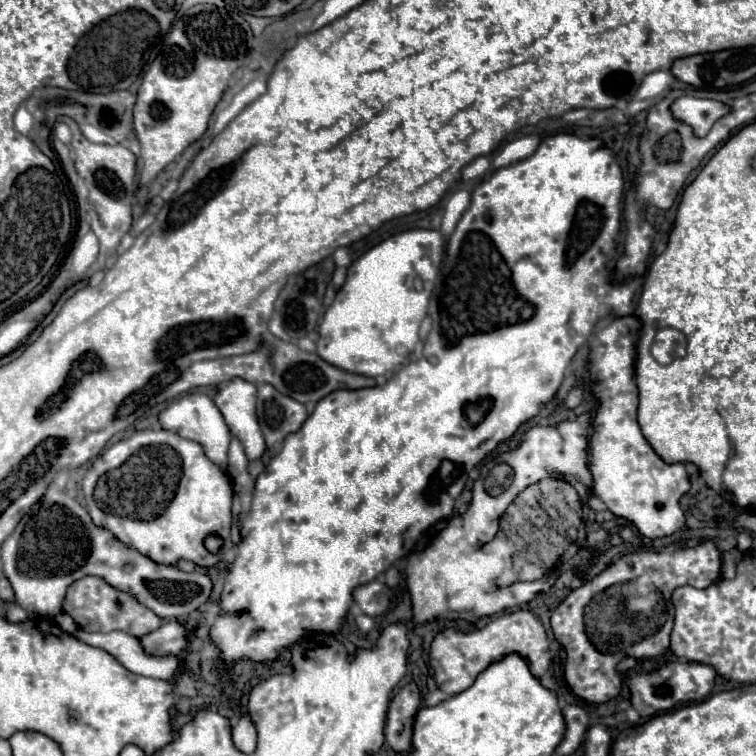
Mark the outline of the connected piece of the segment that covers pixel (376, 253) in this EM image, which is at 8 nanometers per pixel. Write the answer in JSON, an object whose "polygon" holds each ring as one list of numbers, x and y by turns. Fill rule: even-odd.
{"polygon":[[414,228,398,232,384,242,362,254,350,268,344,286,336,292,332,306,326,310,322,324,318,326,318,356,328,364,334,364,346,372,380,376,402,364,418,342,418,330,426,316,428,300,432,294,434,280,440,270,444,254,444,238,438,230],[414,278,424,280,424,290,414,290]]}

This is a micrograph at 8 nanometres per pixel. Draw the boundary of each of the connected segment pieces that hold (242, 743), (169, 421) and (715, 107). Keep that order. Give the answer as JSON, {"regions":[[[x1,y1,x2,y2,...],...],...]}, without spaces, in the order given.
{"regions":[[[242,716,238,720,238,724,232,728,232,740,240,751,247,754,254,752,256,749,256,730,254,730,248,716]],[[200,392,194,394,186,394,180,400,172,402,166,410,160,412,160,424,164,430,172,430,176,434,180,434,182,438,194,440,204,448,204,454,210,462,214,462,218,468,226,470,226,452,228,452,228,444,232,440,230,430,222,418,222,412,216,408,216,404]],[[680,96,672,102,670,112,674,120,690,126,696,138,702,138,710,132,716,120,730,114,730,106,718,100,708,98,694,98,694,96]]]}

